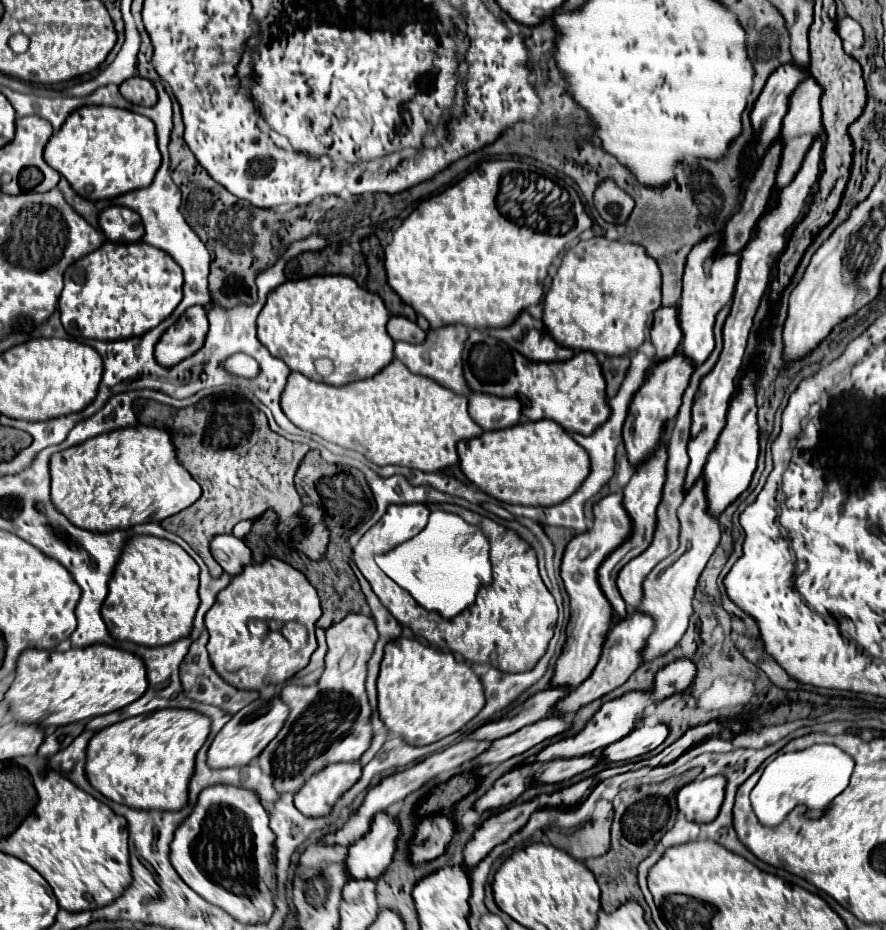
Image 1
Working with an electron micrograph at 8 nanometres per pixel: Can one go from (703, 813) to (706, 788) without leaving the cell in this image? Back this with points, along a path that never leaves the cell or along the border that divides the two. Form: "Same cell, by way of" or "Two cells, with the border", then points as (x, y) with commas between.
Same cell, by way of (704, 801)

